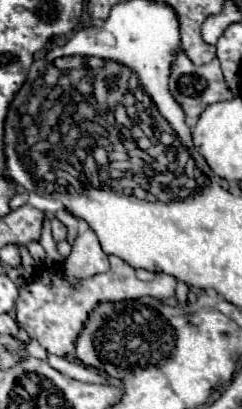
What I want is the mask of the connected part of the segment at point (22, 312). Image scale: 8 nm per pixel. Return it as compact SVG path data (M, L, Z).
M110 256L108 274L90 276L86 280L78 280L76 284L66 280L66 274L62 272L62 268L40 266L36 272L36 278L32 278L30 284L20 286L20 298L16 302L16 320L28 332L28 336L38 340L40 346L46 348L50 354L66 356L72 350L76 336L80 334L88 318L88 312L98 302L104 302L104 300L118 302L118 300L130 300L130 298L142 298L142 296L154 296L164 300L168 296L174 296L176 284L178 280L164 272L158 272L156 278L150 282L142 282L136 278L136 270L118 256Z

